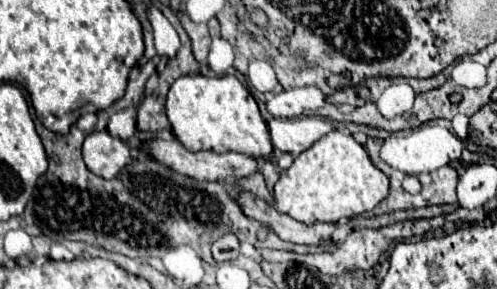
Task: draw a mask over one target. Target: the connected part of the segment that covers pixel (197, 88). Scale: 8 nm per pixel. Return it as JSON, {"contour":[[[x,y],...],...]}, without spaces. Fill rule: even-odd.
{"contour":[[[181,76],[167,94],[167,118],[173,134],[187,150],[241,152],[253,158],[269,158],[273,152],[267,122],[261,118],[255,98],[235,76]]]}

